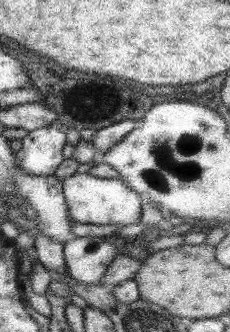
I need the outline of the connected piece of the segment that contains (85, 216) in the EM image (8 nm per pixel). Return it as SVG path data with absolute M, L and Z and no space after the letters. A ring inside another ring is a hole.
M82 169L61 181L66 211L69 218L81 224L118 224L129 226L138 222L141 212L141 199L119 177L104 179L91 176Z

